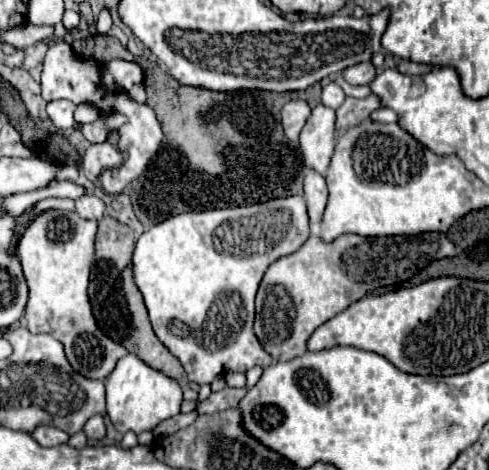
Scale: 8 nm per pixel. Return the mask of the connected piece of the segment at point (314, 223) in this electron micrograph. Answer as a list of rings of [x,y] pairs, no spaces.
[[[309,170],[305,176],[305,200],[307,200],[307,212],[309,212],[309,222],[311,228],[315,230],[321,222],[321,216],[325,212],[327,204],[327,188],[325,188],[325,178],[319,176],[317,172]]]

